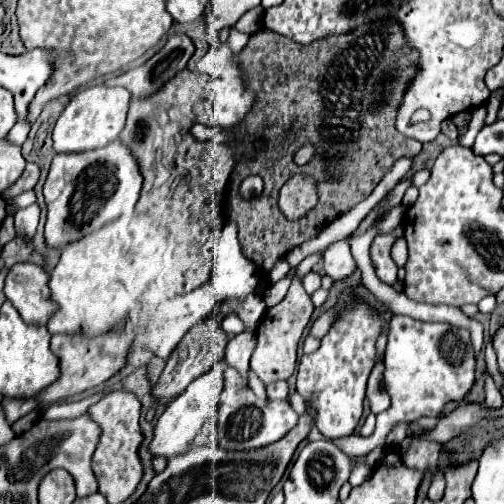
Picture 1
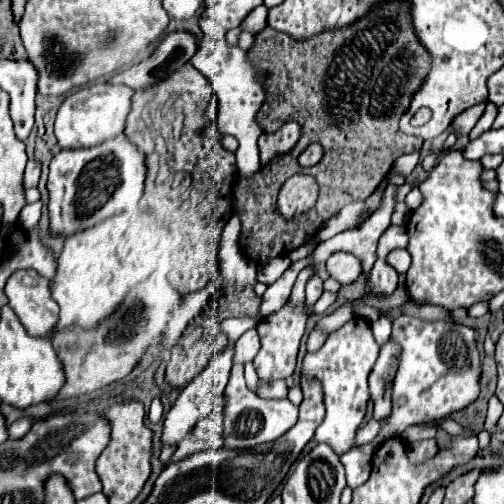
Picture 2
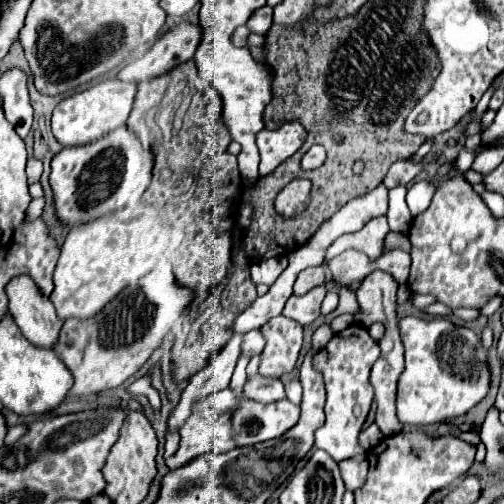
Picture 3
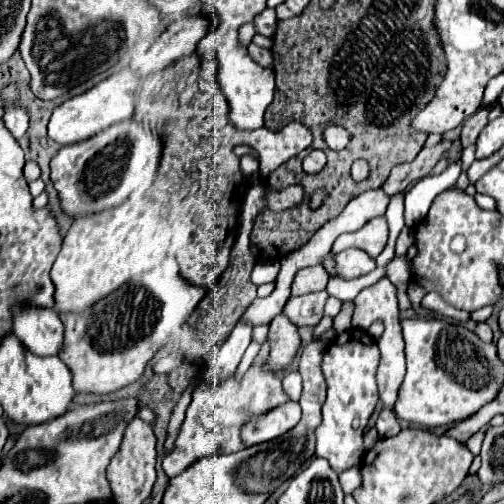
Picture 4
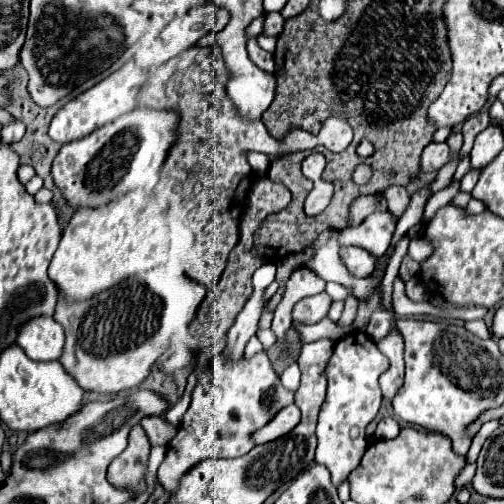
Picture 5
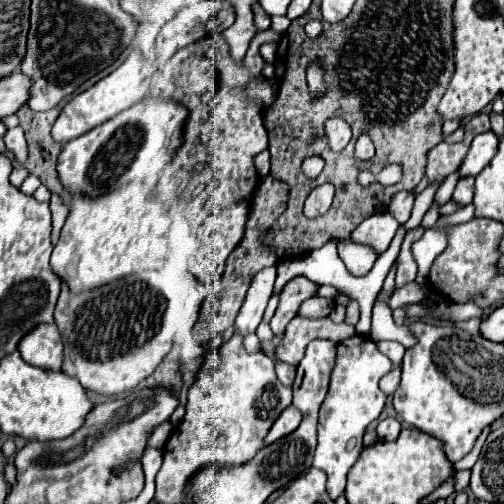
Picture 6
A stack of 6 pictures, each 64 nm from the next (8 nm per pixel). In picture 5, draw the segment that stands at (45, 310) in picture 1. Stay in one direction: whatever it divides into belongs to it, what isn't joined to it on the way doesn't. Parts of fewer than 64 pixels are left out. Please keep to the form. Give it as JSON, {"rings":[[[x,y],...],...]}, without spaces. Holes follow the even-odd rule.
{"rings":[[[42,316],[32,320],[32,324],[24,324],[24,328],[20,328],[16,344],[26,352],[30,360],[36,362],[60,360],[64,346],[64,330],[54,318]]]}

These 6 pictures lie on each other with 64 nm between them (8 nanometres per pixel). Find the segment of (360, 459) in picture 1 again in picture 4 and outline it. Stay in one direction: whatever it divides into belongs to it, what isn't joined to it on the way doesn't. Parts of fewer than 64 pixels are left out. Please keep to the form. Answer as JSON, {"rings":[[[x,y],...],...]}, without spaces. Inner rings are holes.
{"rings":[[[356,465],[348,470],[345,470],[339,475],[339,481],[345,495],[352,494],[352,492],[360,486],[360,468],[361,465]]]}

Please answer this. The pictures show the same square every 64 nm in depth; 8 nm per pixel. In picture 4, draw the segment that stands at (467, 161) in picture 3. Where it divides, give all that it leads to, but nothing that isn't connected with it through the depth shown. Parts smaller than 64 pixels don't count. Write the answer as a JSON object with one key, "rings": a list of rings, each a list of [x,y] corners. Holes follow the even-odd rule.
{"rings":[[[460,162],[448,166],[438,176],[422,178],[412,190],[408,190],[406,202],[404,202],[404,224],[410,226],[410,228],[418,226],[426,218],[432,200],[440,192],[444,192],[448,186],[452,186],[458,176],[460,176]]]}

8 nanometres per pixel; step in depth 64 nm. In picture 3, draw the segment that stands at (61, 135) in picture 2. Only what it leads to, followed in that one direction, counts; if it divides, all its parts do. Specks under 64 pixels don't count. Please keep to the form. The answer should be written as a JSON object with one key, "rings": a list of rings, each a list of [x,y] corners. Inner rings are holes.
{"rings":[[[108,78],[84,92],[64,98],[54,108],[52,114],[50,128],[54,138],[62,146],[80,146],[80,144],[90,144],[92,140],[98,140],[100,136],[108,134],[110,130],[124,126],[134,104],[134,94],[136,94],[136,82],[122,82],[118,78]]]}

